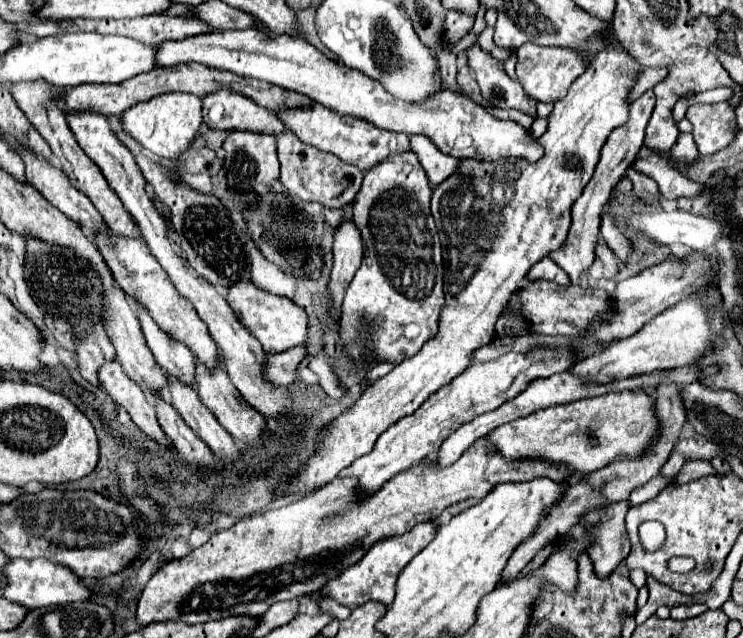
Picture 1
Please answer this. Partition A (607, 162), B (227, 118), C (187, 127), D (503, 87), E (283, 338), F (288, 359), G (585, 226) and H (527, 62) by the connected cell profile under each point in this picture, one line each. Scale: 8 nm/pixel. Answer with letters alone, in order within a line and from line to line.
A G
B
C
D
E
F
H

